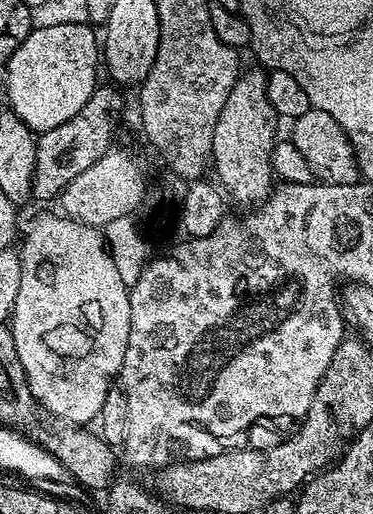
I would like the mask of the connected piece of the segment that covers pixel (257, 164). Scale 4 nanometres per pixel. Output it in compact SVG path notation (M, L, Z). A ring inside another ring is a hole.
M260 66L253 67L239 73L237 82L229 91L213 130L211 159L219 176L217 179L225 191L242 202L256 204L269 197L274 184L272 152L278 141L276 134L280 117L268 96L267 71Z

